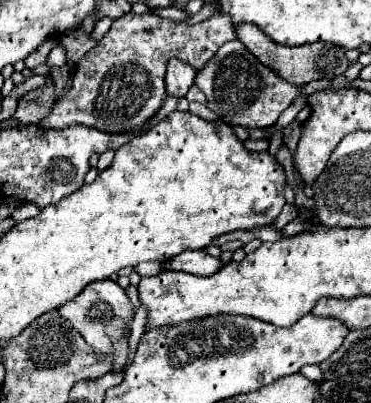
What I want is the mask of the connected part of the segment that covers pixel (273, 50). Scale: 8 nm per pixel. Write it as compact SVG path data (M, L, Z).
M241 23L235 31L239 41L261 61L265 67L273 69L281 79L289 81L291 85L303 85L309 81L321 81L321 79L333 79L343 75L349 61L345 56L346 50L335 43L311 43L311 45L301 45L301 47L283 47L273 43L267 35L253 35L255 27L249 23Z

